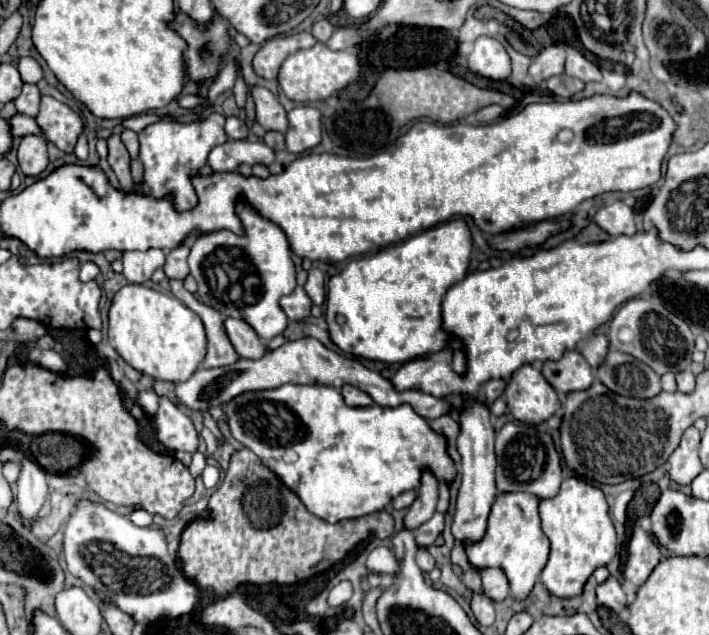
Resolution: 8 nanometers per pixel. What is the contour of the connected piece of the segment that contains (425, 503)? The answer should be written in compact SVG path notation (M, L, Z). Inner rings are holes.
M425 472L419 486L419 498L413 502L413 506L405 514L403 528L415 530L423 522L427 522L435 512L435 504L437 504L437 480L431 472Z

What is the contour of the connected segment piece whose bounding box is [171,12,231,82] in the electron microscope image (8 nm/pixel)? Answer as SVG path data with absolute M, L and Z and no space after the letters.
M177 12L171 26L189 44L185 50L187 78L191 82L197 82L197 80L215 76L219 70L221 58L225 56L231 44L227 36L225 20L221 16L215 16L215 20L207 26L207 30L201 30L191 18L187 18L187 14Z

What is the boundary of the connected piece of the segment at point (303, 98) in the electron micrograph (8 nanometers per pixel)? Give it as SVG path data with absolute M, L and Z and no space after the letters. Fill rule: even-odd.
M317 42L315 46L307 50L299 50L291 54L279 72L279 86L283 94L293 102L315 102L325 100L335 92L341 92L353 82L359 82L361 78L361 64L357 54L349 54L345 50L329 50L323 42ZM343 52L343 54L341 54Z

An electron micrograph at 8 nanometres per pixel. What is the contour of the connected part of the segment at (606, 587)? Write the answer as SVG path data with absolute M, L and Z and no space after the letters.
M613 576L607 582L597 586L597 600L601 606L605 606L617 614L627 610L627 596L625 596L619 580Z

